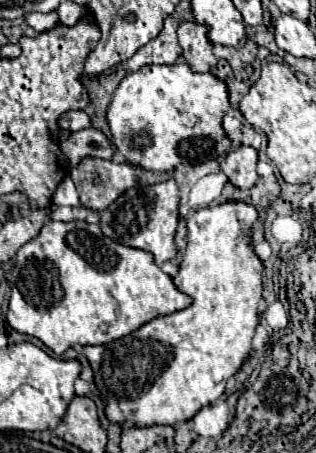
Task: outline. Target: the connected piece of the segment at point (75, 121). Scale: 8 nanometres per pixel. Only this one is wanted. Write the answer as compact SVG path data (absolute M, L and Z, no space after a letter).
M70 110L60 116L60 128L66 128L70 132L78 132L88 126L90 126L90 116L84 110Z

